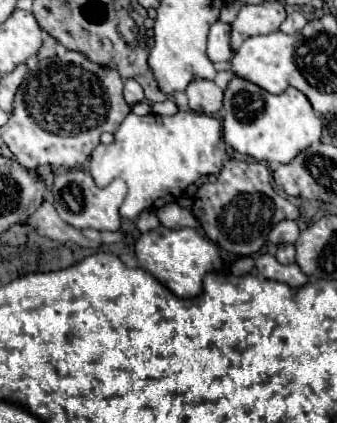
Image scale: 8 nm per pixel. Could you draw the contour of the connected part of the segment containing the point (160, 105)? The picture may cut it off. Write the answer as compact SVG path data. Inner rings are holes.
M165 100L165 102L157 102L157 104L151 104L151 108L153 108L153 112L155 114L161 114L161 116L173 116L179 108L177 108L177 104L173 102L173 100Z

